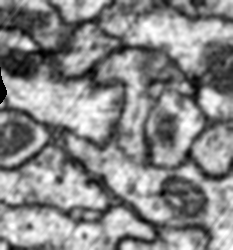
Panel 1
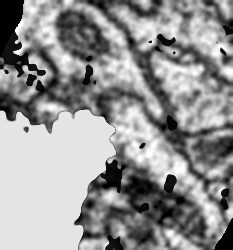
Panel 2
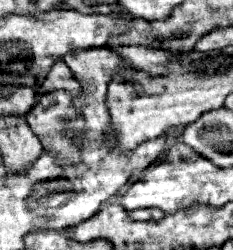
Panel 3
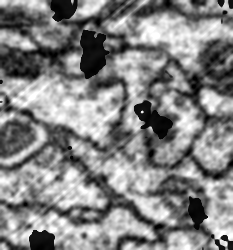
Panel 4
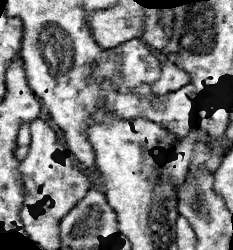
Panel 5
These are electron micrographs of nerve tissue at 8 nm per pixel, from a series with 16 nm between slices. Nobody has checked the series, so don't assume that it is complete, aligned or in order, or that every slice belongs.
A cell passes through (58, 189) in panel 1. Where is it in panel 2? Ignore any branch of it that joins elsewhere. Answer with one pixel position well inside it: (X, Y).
(201, 102)

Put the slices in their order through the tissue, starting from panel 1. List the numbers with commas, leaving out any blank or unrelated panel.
1, 4, 3, 5, 2

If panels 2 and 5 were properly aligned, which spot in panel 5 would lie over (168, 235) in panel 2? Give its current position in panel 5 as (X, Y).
(185, 225)

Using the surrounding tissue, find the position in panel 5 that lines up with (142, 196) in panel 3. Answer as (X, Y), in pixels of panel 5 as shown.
(41, 140)

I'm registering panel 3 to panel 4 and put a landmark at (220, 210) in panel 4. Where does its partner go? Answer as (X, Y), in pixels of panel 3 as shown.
(12, 210)

